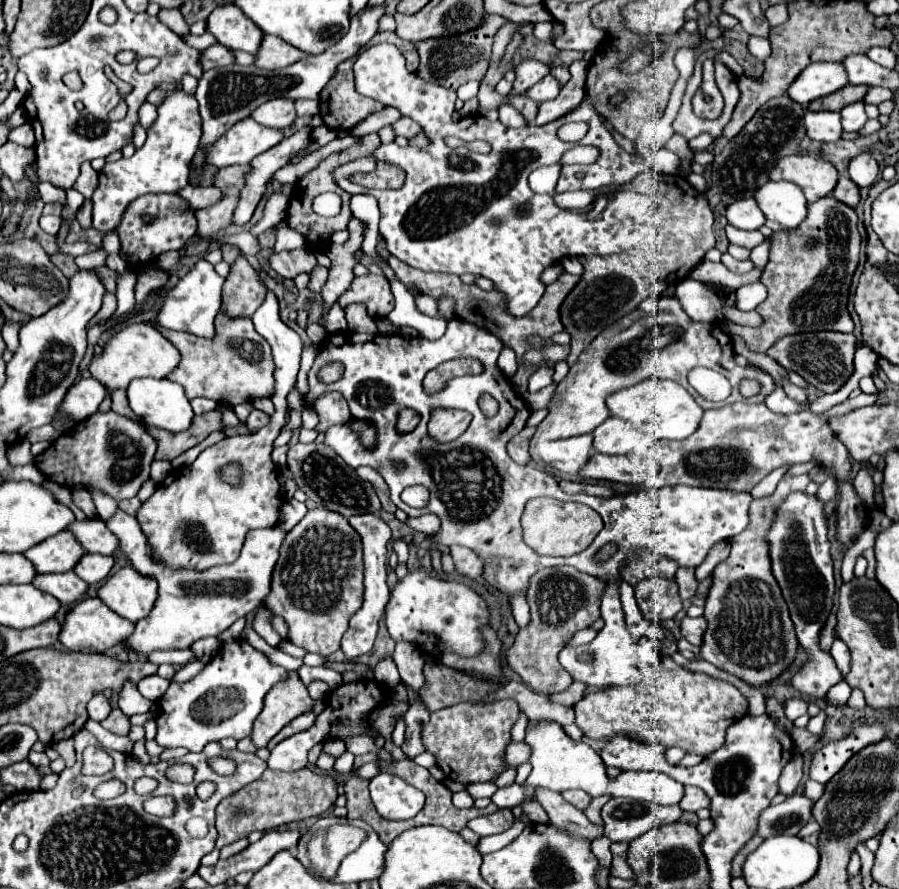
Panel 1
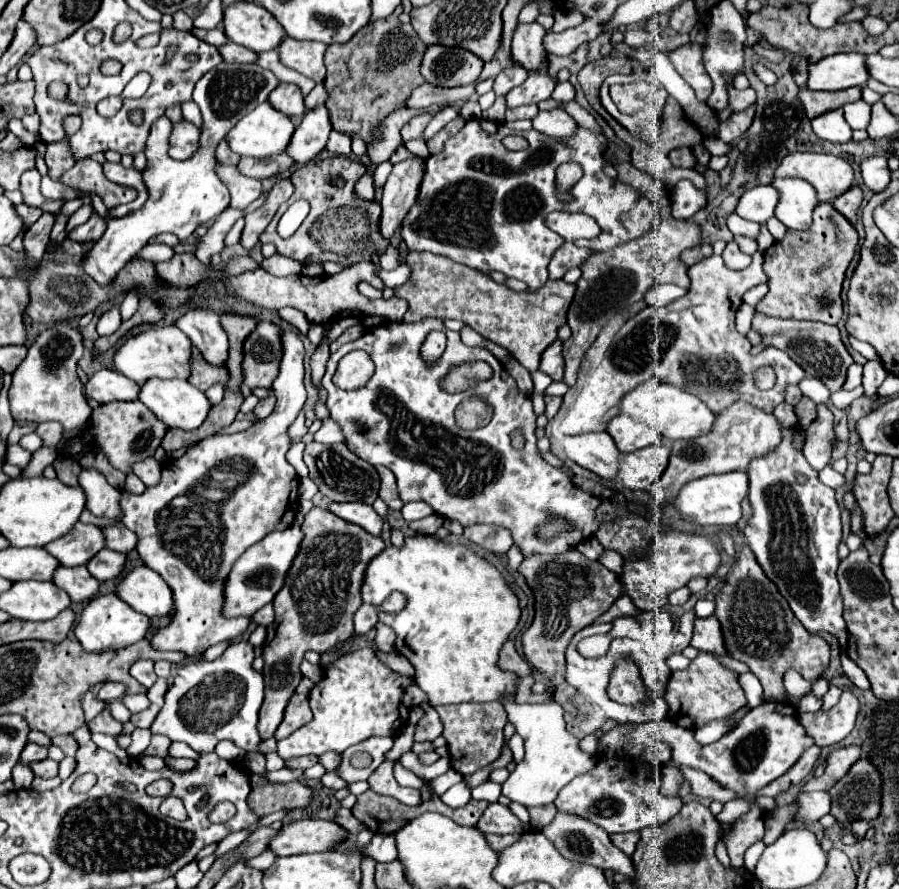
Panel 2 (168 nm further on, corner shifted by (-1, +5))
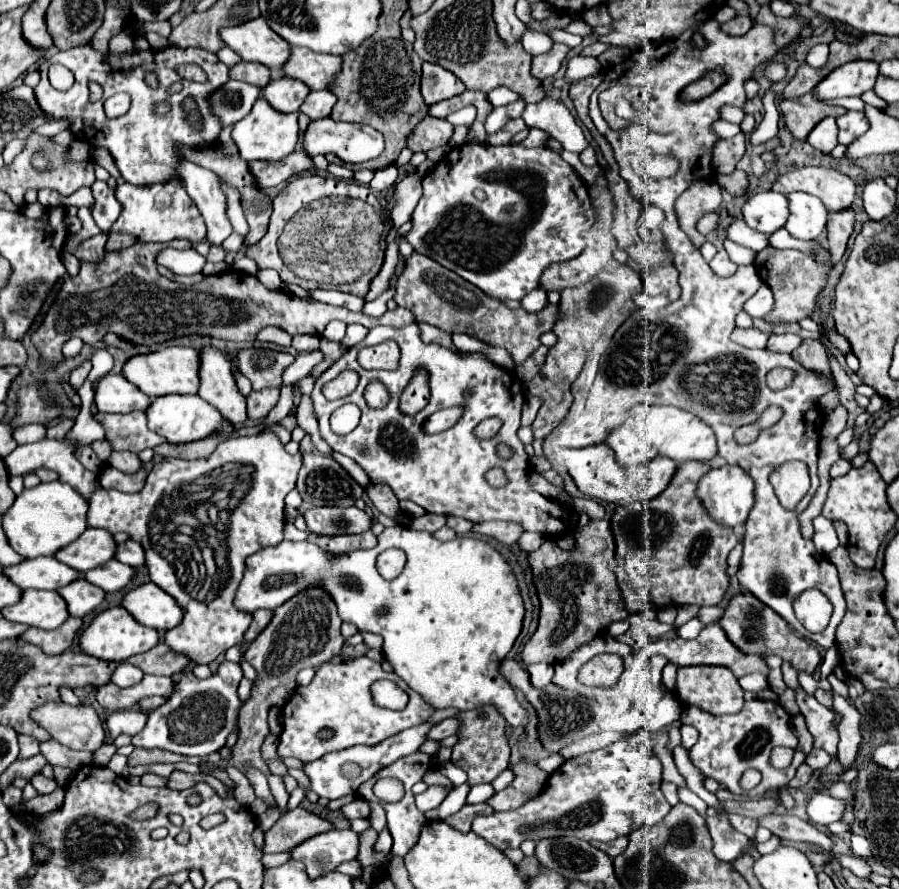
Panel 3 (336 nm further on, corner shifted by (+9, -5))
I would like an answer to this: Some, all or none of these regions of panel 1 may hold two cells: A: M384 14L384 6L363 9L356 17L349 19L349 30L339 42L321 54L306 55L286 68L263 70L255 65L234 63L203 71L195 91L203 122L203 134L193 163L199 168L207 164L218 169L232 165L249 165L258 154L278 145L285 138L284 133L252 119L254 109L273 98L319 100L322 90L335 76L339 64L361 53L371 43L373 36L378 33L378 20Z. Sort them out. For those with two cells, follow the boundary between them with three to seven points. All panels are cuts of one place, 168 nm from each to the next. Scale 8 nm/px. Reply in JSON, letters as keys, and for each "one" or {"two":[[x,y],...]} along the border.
{"A":{"two":[[250,117],[236,121],[215,141],[204,148],[204,161],[206,163]]}}

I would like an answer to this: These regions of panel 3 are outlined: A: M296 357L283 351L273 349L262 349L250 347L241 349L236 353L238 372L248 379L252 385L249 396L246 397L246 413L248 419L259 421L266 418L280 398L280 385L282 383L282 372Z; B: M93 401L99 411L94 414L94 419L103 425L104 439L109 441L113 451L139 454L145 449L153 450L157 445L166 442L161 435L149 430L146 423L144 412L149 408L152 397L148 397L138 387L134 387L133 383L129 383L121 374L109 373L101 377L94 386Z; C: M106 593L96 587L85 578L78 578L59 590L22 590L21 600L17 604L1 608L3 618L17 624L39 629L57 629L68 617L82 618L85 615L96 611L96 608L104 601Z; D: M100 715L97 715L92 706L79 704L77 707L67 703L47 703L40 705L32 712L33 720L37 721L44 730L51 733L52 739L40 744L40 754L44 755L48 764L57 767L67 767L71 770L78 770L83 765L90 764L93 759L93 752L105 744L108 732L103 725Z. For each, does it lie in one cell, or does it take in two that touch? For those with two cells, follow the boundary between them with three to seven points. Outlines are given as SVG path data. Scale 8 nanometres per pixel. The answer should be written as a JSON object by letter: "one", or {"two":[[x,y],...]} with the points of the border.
{"A":{"two":[[279,388],[268,387],[252,390]]},"B":{"two":[[144,411],[132,410],[124,413],[99,412]]},"C":{"two":[[57,590],[56,592],[64,601],[69,616]]},"D":{"two":[[52,738],[71,748],[92,752]]}}

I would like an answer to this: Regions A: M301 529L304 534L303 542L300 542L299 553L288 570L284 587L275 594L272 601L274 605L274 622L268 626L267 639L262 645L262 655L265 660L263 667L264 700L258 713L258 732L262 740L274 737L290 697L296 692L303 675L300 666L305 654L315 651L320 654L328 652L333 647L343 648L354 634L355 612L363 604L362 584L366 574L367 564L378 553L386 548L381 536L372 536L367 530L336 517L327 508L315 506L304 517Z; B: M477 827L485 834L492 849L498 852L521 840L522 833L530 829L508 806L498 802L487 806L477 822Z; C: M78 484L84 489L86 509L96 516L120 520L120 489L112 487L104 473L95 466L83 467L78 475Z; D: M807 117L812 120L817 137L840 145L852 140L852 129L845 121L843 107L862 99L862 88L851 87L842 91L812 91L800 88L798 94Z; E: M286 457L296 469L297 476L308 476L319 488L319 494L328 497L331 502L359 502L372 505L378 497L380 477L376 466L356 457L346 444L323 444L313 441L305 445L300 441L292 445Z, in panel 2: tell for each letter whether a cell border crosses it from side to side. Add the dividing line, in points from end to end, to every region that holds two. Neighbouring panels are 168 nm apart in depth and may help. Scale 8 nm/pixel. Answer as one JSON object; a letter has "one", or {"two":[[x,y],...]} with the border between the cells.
{"A":"one","B":{"two":[[485,834],[518,833],[520,835]]},"C":"one","D":{"two":[[842,108],[827,110],[812,120]]},"E":{"two":[[306,445],[303,450],[302,459],[307,467],[308,475]]}}

